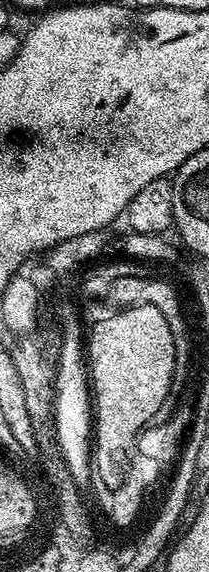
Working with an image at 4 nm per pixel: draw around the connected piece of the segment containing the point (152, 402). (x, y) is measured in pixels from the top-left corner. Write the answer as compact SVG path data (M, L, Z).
M135 303L130 307L132 309L121 309L112 318L90 326L89 340L85 345L89 358L89 385L93 390L93 465L97 470L97 481L108 487L117 486L121 480L120 474L114 473L115 457L121 456L127 448L130 450L140 433L148 427L149 419L169 395L175 369L173 331L169 331L165 315L161 315L157 307L146 303Z

